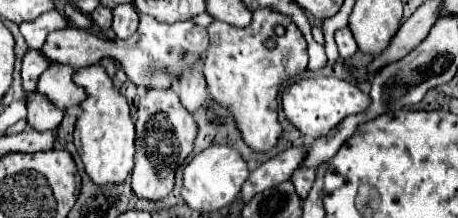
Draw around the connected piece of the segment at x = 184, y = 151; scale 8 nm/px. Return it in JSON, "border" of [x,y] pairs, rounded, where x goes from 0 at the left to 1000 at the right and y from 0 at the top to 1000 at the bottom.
{"border":[[[321,408],[299,491],[299,638],[295,638],[295,766],[286,794],[290,885],[317,913],[356,913],[373,885],[382,784],[421,693],[426,555],[395,482],[382,408]]]}

